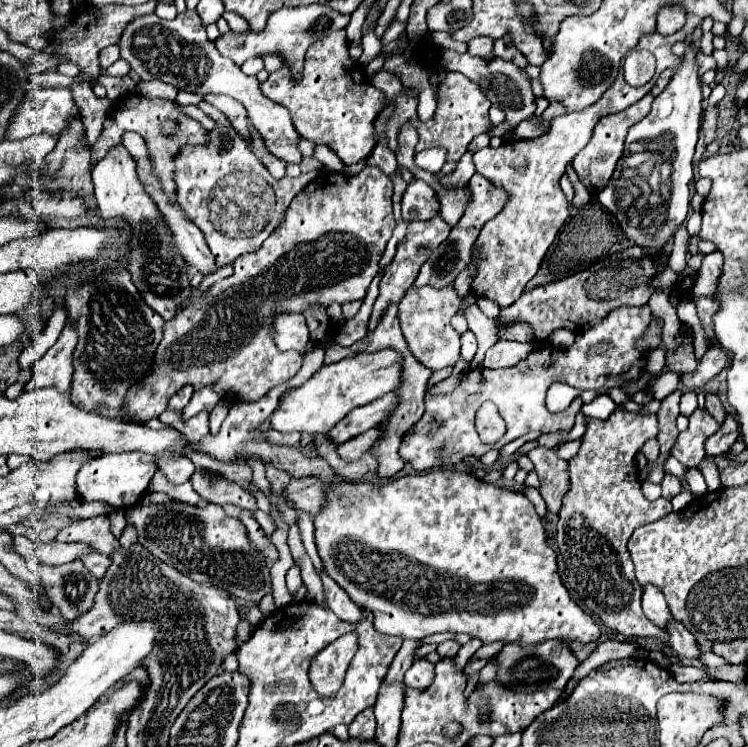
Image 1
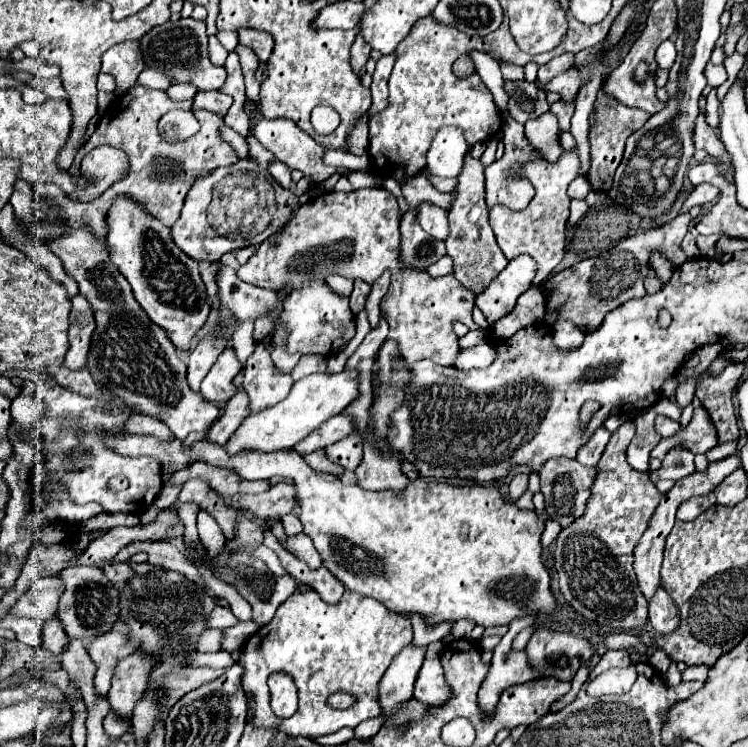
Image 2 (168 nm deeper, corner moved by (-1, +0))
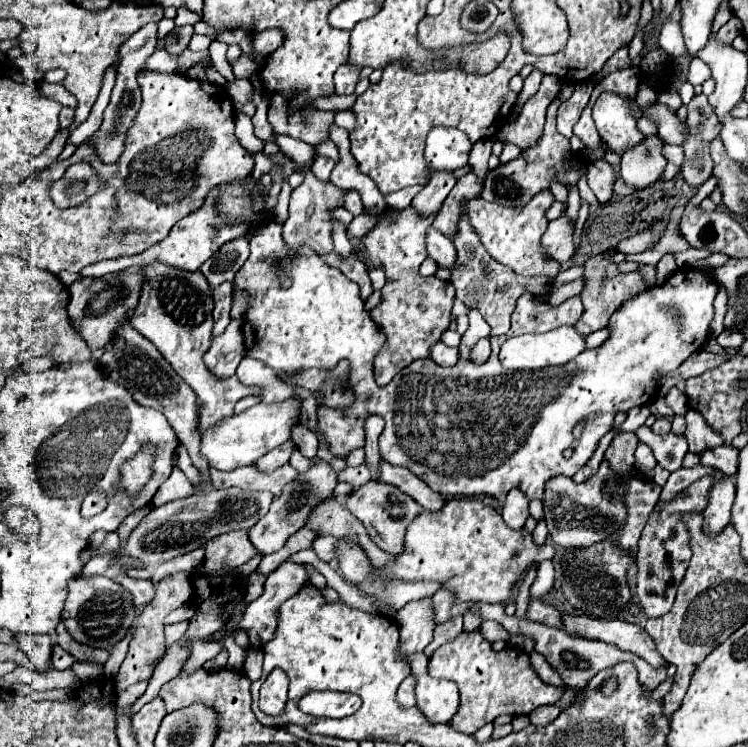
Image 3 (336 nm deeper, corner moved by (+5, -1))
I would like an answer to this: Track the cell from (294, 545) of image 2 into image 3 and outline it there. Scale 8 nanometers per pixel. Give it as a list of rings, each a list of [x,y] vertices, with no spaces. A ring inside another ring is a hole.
[[[319,536],[315,542],[313,542],[313,550],[317,552],[317,556],[325,562],[333,562],[335,556],[333,556],[333,546],[337,544],[337,538],[335,536]]]

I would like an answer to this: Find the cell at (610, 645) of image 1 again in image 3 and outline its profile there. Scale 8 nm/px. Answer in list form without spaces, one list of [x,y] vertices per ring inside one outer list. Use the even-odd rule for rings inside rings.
[[[543,706],[537,708],[533,714],[529,714],[529,720],[533,726],[547,726],[559,716],[559,712],[561,712],[559,706]]]

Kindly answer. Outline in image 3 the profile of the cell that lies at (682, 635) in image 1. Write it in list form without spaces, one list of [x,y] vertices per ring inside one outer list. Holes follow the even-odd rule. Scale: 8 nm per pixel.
[[[715,470],[709,478],[701,478],[701,482],[693,482],[689,490],[683,490],[681,494],[677,494],[677,498],[673,498],[673,502],[667,502],[663,508],[655,508],[651,516],[647,518],[647,524],[639,538],[639,550],[637,550],[637,560],[635,560],[637,596],[647,618],[659,618],[673,606],[675,592],[685,576],[685,570],[691,558],[689,532],[685,530],[685,524],[681,522],[681,514],[703,512],[709,502],[709,488],[713,488],[713,482],[717,478],[723,478],[723,474]]]

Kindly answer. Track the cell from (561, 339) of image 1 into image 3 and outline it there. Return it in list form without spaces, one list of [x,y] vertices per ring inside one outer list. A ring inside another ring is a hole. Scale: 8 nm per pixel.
[[[561,326],[553,332],[545,334],[521,334],[517,338],[509,338],[499,352],[499,360],[507,370],[521,370],[521,368],[545,368],[565,364],[573,360],[579,352],[585,350],[585,338],[577,334],[571,326]]]

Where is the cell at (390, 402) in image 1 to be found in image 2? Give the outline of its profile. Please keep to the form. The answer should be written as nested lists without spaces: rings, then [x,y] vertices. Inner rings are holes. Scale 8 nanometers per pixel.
[[[337,415],[337,417],[331,417],[329,421],[325,421],[319,429],[315,429],[315,433],[305,437],[293,449],[301,455],[317,451],[317,449],[325,449],[327,445],[333,445],[335,441],[341,441],[343,437],[351,435],[353,429],[355,429],[355,419],[351,415]]]

